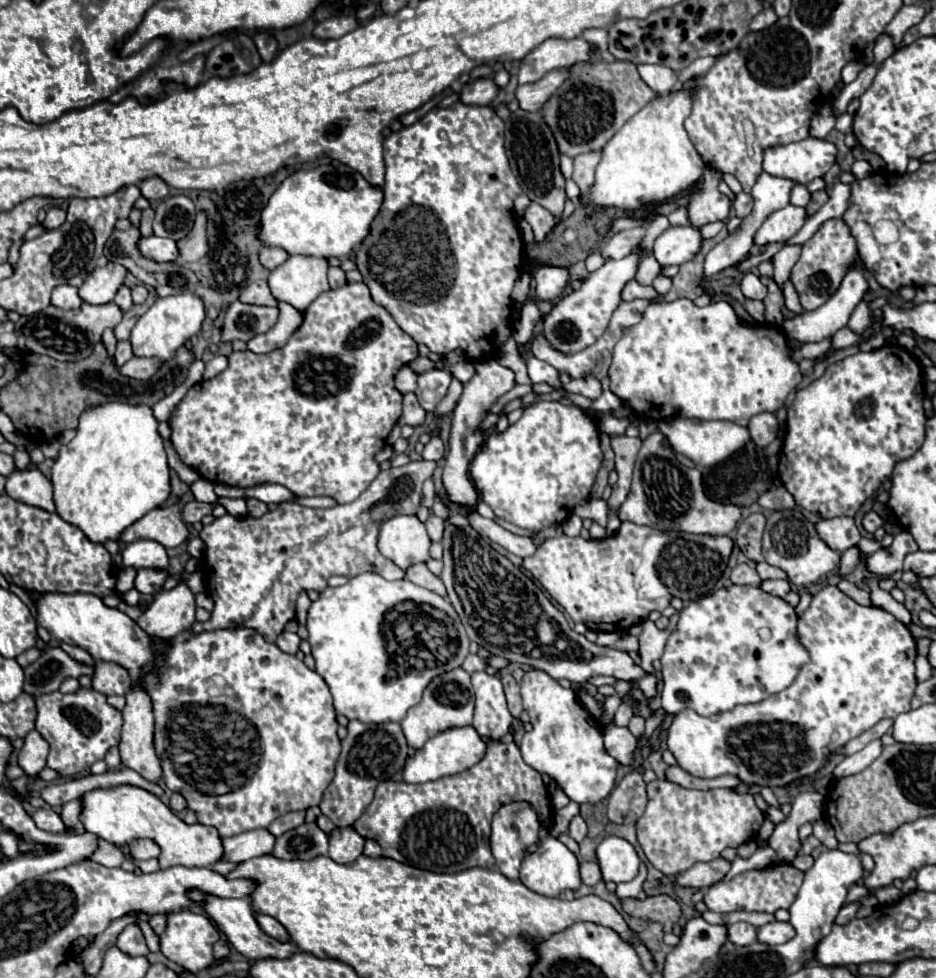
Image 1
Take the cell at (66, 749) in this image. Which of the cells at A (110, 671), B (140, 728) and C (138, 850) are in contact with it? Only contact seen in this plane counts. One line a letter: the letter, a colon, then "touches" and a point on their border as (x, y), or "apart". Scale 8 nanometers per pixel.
A: touches (99, 691)
B: touches (121, 728)
C: apart

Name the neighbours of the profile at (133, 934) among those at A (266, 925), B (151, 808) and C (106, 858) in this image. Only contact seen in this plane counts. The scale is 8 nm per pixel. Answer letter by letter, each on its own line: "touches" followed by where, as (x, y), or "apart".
A: apart
B: apart
C: apart

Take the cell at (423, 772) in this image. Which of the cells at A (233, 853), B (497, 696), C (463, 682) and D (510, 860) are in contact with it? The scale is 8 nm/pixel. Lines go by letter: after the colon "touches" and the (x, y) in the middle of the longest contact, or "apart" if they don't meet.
A: apart
B: touches (477, 731)
C: touches (443, 731)
D: apart

